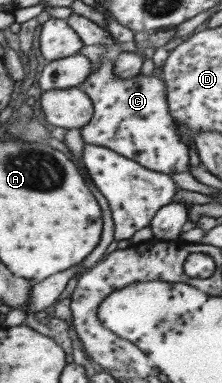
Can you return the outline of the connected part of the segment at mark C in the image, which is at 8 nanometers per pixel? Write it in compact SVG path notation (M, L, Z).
M103 54L99 59L99 69L91 73L79 86L91 99L93 114L91 120L81 127L81 140L84 144L104 146L120 156L133 160L143 168L151 169L163 174L185 172L189 166L189 152L176 131L176 122L169 115L166 101L166 86L163 80L153 75L136 76L131 79L121 79L113 73L113 54Z

